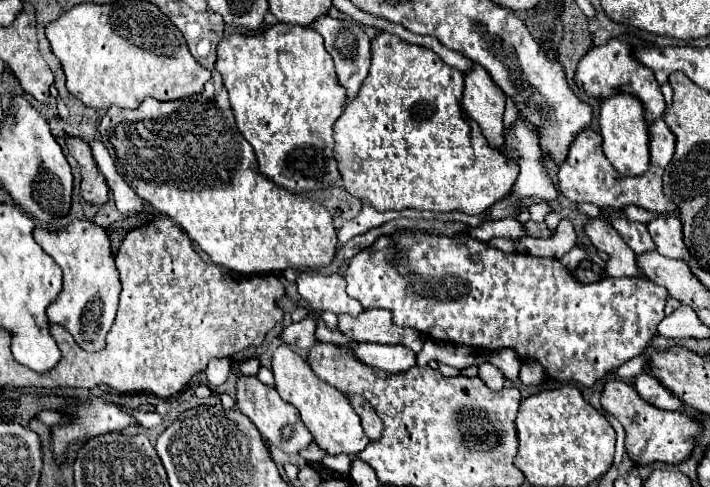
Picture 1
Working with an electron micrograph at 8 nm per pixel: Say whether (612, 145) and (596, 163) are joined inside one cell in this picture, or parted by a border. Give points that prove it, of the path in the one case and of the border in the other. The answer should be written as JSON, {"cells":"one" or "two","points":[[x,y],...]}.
{"cells":"two","points":[[599,132],[602,138],[603,152],[614,168],[614,171],[620,177],[640,176],[647,172],[650,165]]}

